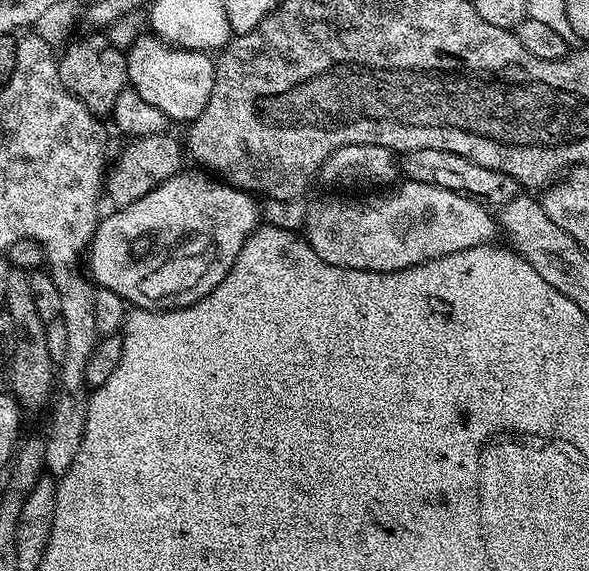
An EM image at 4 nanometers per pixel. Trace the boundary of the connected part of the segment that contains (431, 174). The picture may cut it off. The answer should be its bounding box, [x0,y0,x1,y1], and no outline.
[399,148,519,208]

